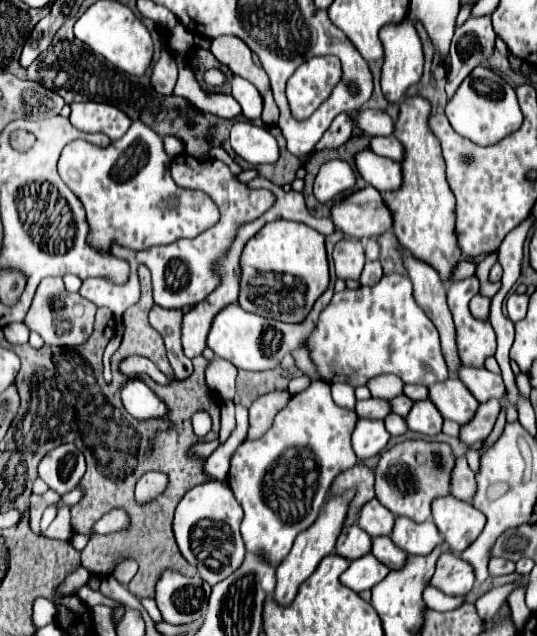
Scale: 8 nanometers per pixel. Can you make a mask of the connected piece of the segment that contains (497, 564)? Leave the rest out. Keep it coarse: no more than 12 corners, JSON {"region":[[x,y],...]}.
{"region":[[492,558],[488,568],[492,576],[512,574],[514,562]]}

